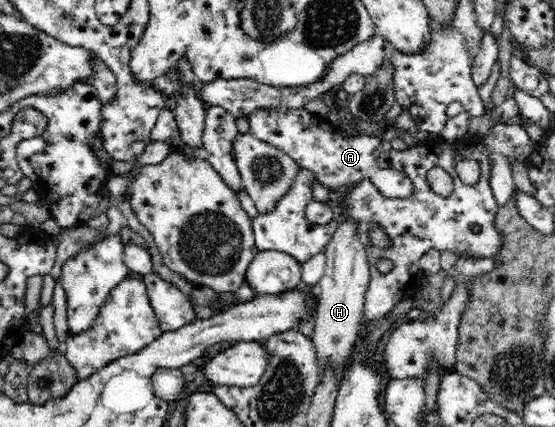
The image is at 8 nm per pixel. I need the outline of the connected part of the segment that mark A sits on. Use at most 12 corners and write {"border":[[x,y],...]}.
{"border":[[305,108],[258,109],[249,132],[328,189],[368,178],[407,197],[411,181],[381,170],[382,137],[342,137]]}

